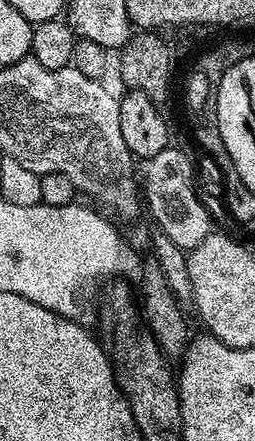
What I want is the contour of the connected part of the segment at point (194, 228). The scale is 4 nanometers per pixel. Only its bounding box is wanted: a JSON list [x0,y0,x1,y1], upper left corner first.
[140,146,212,250]

